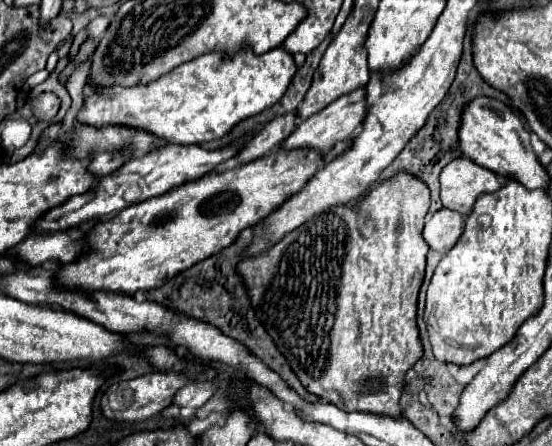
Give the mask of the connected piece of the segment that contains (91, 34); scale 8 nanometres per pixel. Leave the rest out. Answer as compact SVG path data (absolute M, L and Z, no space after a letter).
M98 16L94 18L90 24L88 24L88 38L96 38L96 36L102 36L108 28L108 18L106 16Z

